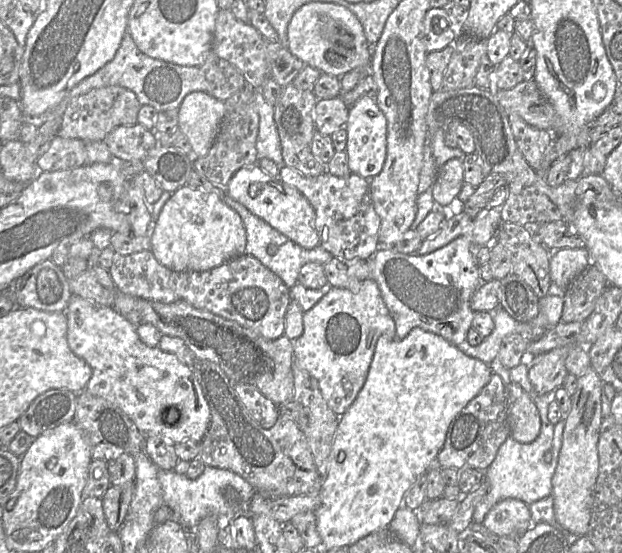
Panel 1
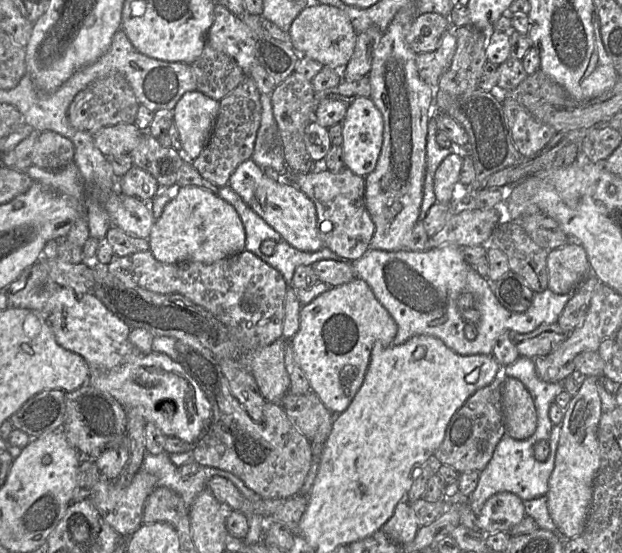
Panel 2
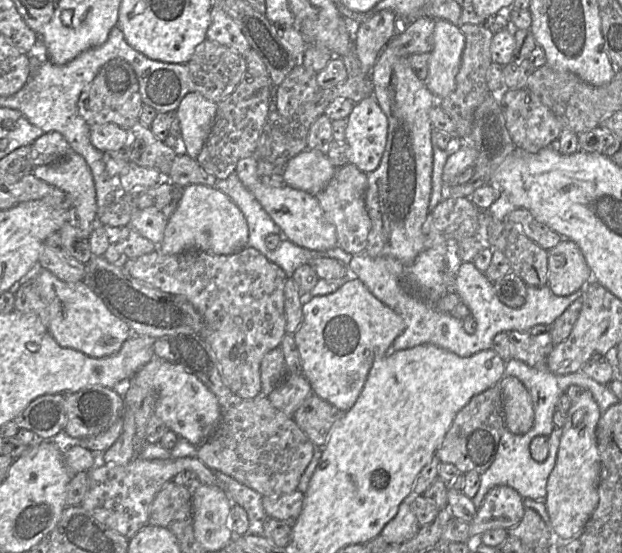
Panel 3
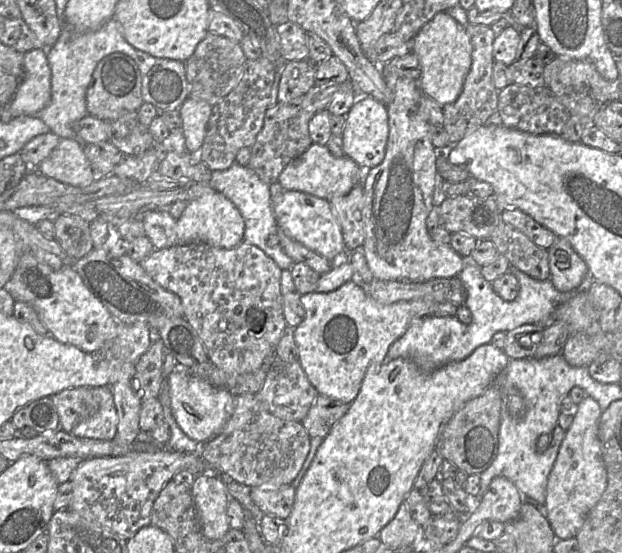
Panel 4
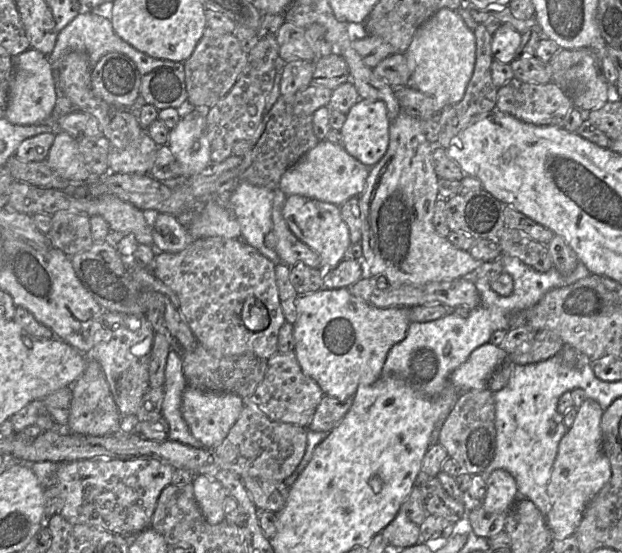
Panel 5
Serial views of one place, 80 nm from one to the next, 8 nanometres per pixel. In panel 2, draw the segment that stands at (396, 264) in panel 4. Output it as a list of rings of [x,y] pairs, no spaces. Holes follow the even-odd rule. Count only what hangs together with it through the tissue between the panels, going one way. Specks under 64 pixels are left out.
[[[413,4],[401,8],[394,15],[374,51],[368,74],[370,98],[384,120],[378,162],[374,171],[365,177],[365,205],[375,224],[370,249],[406,250],[423,199],[428,122],[434,109],[434,90],[419,76],[416,53],[406,43],[415,17]]]

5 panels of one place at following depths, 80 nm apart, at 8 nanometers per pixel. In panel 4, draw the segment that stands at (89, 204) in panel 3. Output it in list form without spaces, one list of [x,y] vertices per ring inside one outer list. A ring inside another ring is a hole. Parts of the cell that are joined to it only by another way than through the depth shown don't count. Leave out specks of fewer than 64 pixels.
[[[60,138],[58,145],[35,170],[75,187],[87,187],[97,177],[85,156],[83,145],[68,138]]]

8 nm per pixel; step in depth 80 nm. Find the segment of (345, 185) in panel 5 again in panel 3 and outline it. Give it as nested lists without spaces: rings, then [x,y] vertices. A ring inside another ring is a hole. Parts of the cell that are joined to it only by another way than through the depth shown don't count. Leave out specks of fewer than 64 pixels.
[[[306,149],[287,162],[282,177],[287,186],[316,196],[327,186],[335,171],[327,154]]]

